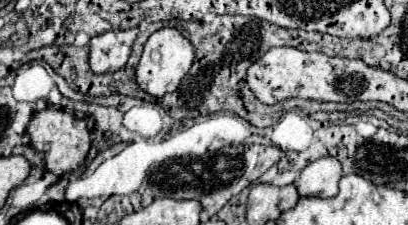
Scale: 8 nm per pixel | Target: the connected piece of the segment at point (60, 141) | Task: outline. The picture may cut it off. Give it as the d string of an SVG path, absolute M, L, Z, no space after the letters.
M47 107L45 111L39 111L27 129L31 137L31 147L35 151L41 151L45 157L45 167L55 173L57 177L75 171L87 157L89 147L91 147L91 133L87 129L87 123L83 119L77 119L75 115L69 115L63 109Z

